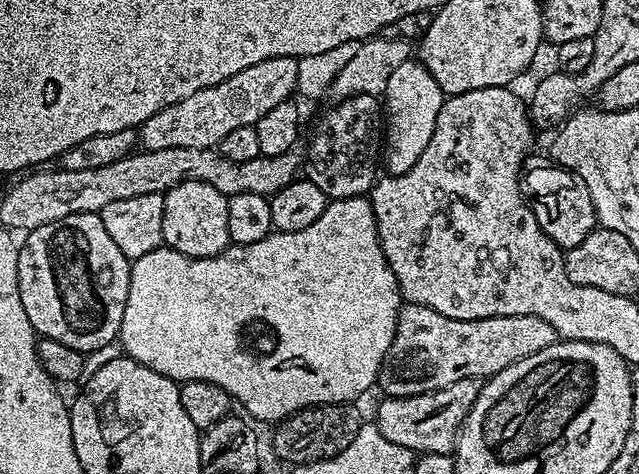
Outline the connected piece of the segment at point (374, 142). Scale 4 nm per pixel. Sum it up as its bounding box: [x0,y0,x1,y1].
[306,95,382,201]

